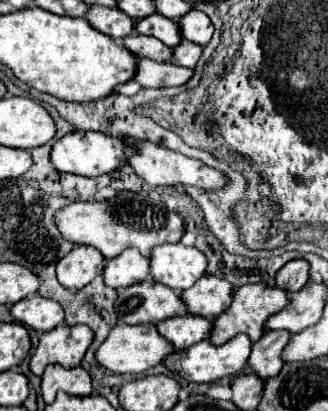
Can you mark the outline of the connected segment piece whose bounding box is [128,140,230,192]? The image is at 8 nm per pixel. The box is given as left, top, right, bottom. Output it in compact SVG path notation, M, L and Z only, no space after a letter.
M136 140L134 142L138 148L140 148L140 154L132 156L130 166L134 168L134 172L146 180L150 186L194 186L194 188L202 188L202 190L224 190L228 184L230 184L230 178L216 170L216 168L210 168L206 166L204 162L200 160L194 160L194 158L188 158L184 154L178 154L178 152L172 152L164 146L156 146L152 142L140 142Z

